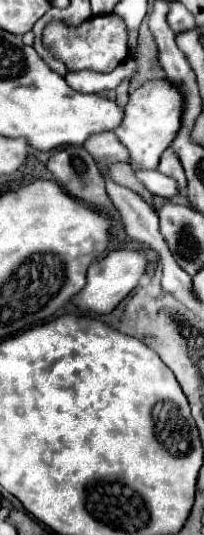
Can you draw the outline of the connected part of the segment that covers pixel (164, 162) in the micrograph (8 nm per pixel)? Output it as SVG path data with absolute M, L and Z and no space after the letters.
M166 149L166 153L162 155L158 171L164 173L164 175L168 175L168 177L172 177L172 179L176 179L178 187L180 187L180 193L184 191L184 187L186 187L184 169L182 169L182 165L180 165L180 161L178 161L178 157L176 157L176 153L172 149Z

